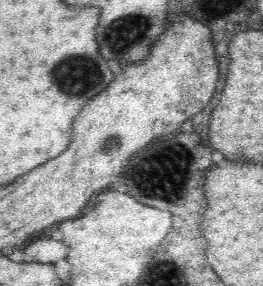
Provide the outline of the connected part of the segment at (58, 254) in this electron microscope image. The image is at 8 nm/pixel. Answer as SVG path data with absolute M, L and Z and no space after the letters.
M44 233L30 240L21 250L23 260L26 262L54 264L62 258L67 258L69 248L58 239L53 239Z

